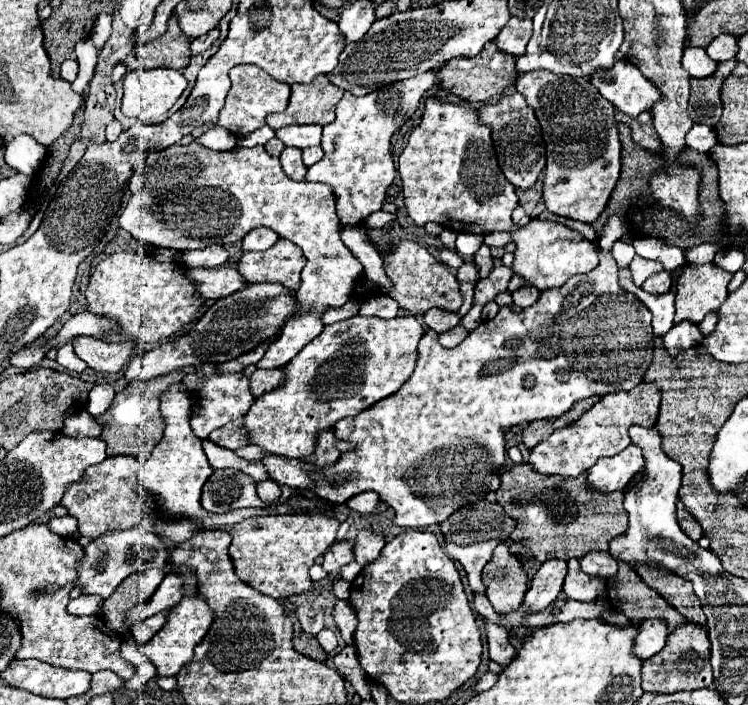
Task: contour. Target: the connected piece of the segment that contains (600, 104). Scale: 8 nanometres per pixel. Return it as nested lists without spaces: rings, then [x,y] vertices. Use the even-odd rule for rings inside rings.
[[[529,70],[515,82],[543,128],[547,166],[543,202],[551,214],[593,224],[605,210],[619,180],[621,144],[613,104],[605,100],[587,78],[559,76],[549,70]]]

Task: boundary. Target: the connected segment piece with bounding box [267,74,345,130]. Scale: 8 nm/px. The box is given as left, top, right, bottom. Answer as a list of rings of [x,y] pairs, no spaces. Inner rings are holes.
[[[319,74],[313,84],[293,84],[291,86],[289,108],[281,114],[269,114],[267,124],[273,130],[291,124],[329,124],[335,120],[335,106],[341,100],[343,92],[327,80],[325,74]]]

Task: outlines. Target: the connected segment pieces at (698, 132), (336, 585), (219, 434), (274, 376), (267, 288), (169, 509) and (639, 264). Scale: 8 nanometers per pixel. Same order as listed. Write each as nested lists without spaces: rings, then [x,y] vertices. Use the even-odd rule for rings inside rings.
[[[695,124],[689,134],[687,134],[687,144],[689,148],[695,148],[697,152],[709,152],[717,144],[717,134],[711,126],[705,124]]]
[[[342,579],[333,582],[332,593],[339,599],[349,599],[351,583]]]
[[[237,418],[233,422],[229,422],[225,428],[219,428],[217,432],[209,434],[209,440],[221,448],[227,450],[237,450],[249,444],[249,440],[245,440],[245,428],[243,428],[243,418]]]
[[[275,368],[275,370],[255,370],[251,376],[251,392],[253,396],[261,396],[263,392],[269,392],[273,388],[277,388],[277,384],[281,382],[281,376],[285,376],[283,368]]]
[[[247,284],[243,290],[225,296],[217,300],[213,306],[207,308],[207,312],[201,316],[201,320],[181,338],[161,344],[143,356],[137,356],[129,362],[125,378],[131,382],[135,378],[153,380],[159,378],[171,370],[187,366],[199,366],[203,362],[215,362],[221,364],[225,360],[237,358],[249,350],[253,350],[257,344],[265,342],[269,336],[277,334],[289,318],[293,318],[299,312],[295,296],[281,284]]]
[[[183,382],[169,386],[161,396],[161,416],[165,420],[165,434],[161,438],[161,442],[153,448],[151,458],[143,464],[143,472],[139,478],[139,484],[135,488],[135,492],[145,498],[145,496],[153,496],[153,504],[155,504],[155,514],[163,516],[167,520],[193,520],[195,524],[203,526],[203,528],[217,528],[217,526],[225,526],[225,524],[237,524],[241,520],[247,518],[257,518],[257,516],[275,516],[275,514],[295,514],[295,512],[319,512],[321,508],[331,508],[325,502],[315,502],[309,500],[305,496],[301,498],[289,498],[285,504],[279,506],[269,506],[269,508],[249,508],[249,510],[237,510],[235,514],[209,514],[203,510],[201,506],[202,488],[207,482],[207,478],[213,474],[213,468],[207,462],[207,456],[201,448],[201,440],[197,436],[193,436],[191,426],[189,426],[189,412],[191,412],[191,400],[185,392]]]
[[[635,260],[629,264],[631,268],[631,274],[633,274],[633,280],[637,286],[641,286],[651,274],[657,274],[663,270],[663,264],[657,262],[657,260]]]

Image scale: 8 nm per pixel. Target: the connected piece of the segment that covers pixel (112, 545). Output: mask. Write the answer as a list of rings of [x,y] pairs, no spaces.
[[[131,528],[121,532],[107,532],[99,536],[85,548],[85,558],[79,568],[79,578],[75,586],[83,586],[85,594],[97,594],[103,600],[113,594],[113,590],[133,572],[147,568],[163,568],[169,560],[169,546],[159,534],[143,528]]]

